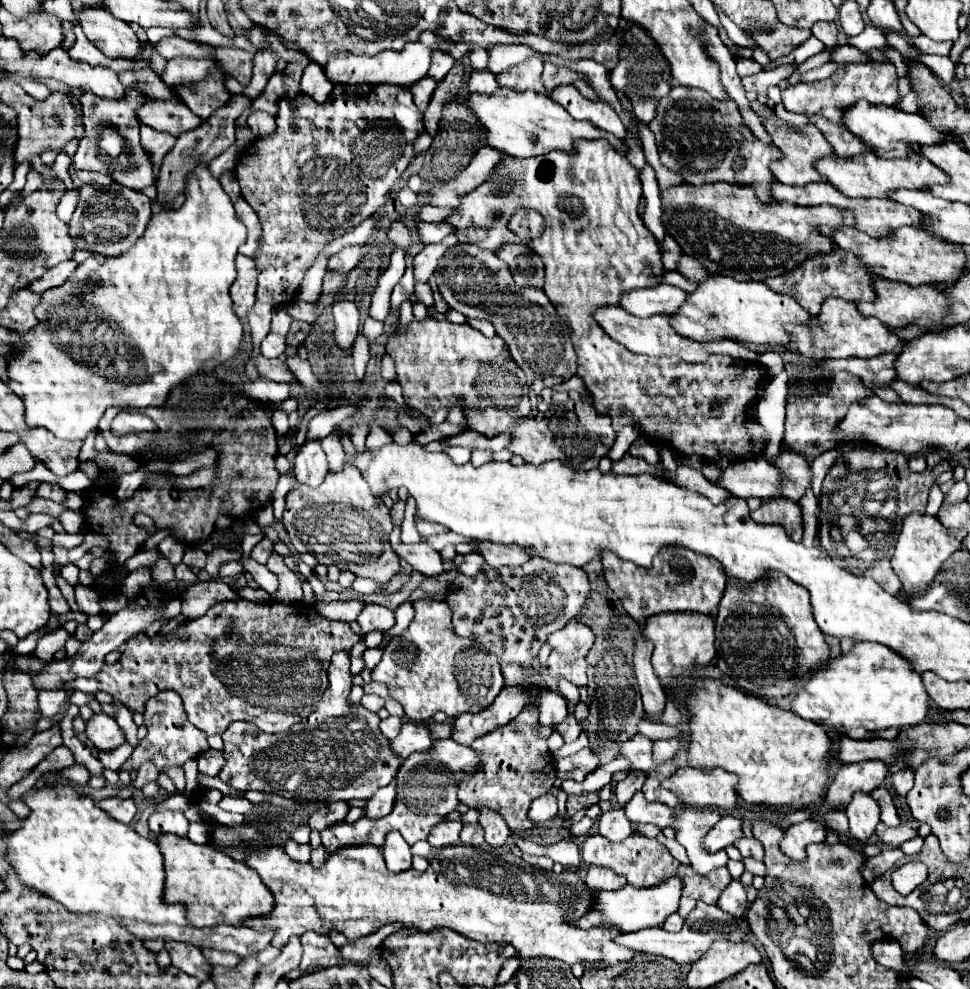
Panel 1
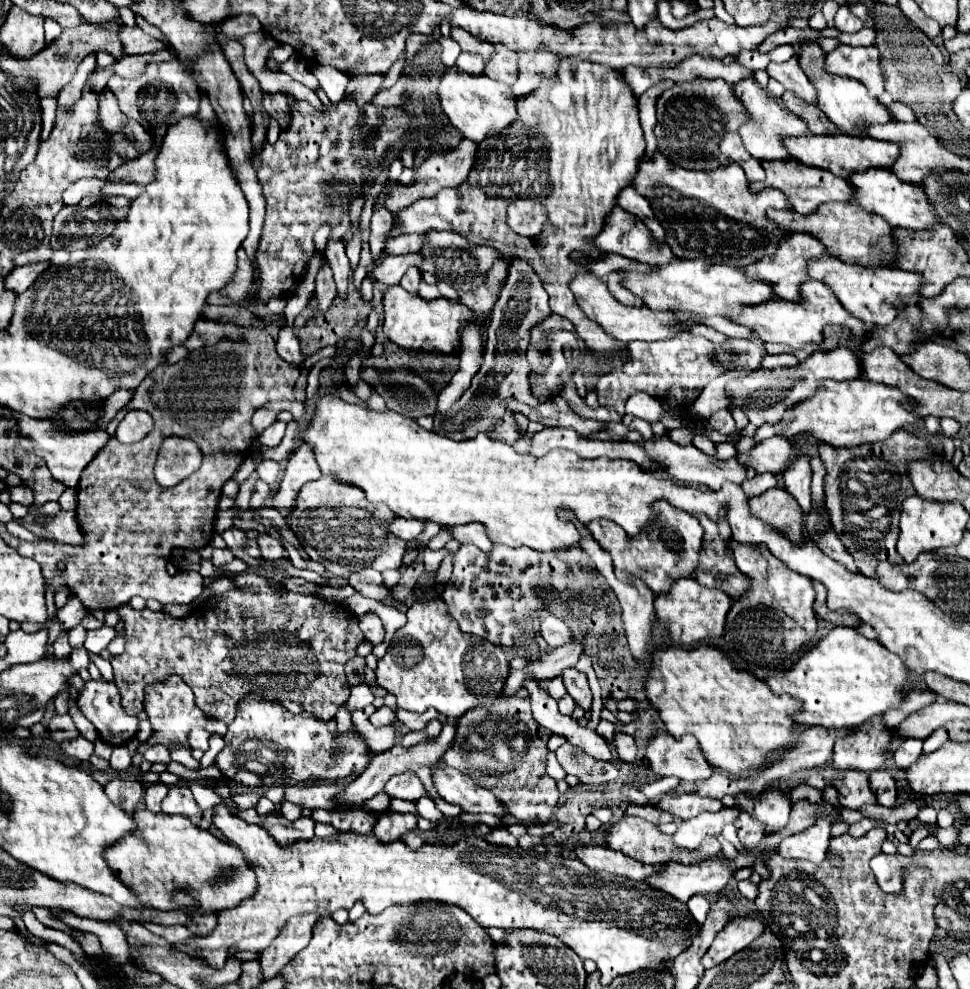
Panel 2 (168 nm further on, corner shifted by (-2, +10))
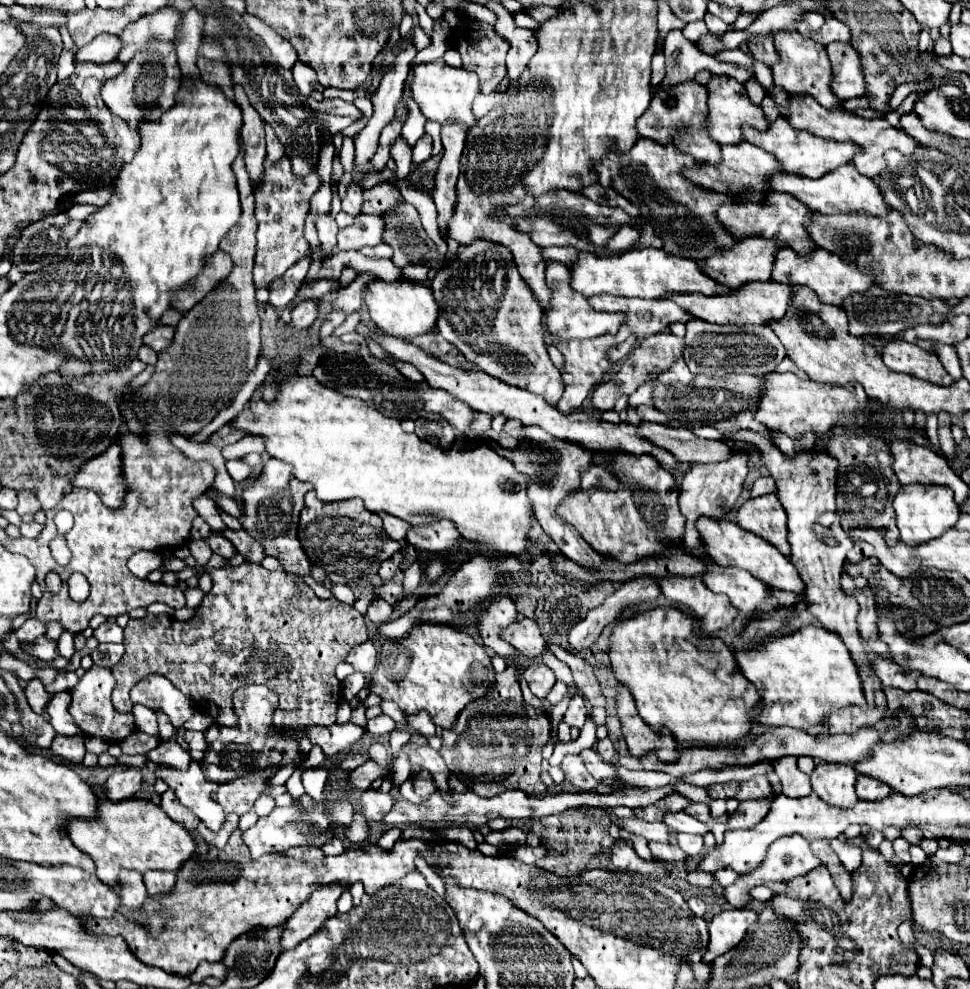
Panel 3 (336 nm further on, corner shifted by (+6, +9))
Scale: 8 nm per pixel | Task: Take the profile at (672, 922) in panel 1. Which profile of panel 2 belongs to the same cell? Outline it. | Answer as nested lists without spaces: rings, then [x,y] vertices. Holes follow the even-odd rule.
[[[696,895],[696,897],[692,897],[692,899],[688,901],[690,915],[692,915],[700,925],[706,921],[706,917],[708,917],[708,913],[710,913],[710,907],[712,907],[712,903],[710,903],[704,895]]]

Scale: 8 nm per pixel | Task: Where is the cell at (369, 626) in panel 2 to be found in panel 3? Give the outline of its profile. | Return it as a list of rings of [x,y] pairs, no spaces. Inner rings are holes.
[[[366,640],[360,646],[354,646],[346,656],[346,662],[350,662],[358,672],[364,672],[364,674],[370,674],[374,670],[376,660],[378,660],[378,652],[372,640]]]

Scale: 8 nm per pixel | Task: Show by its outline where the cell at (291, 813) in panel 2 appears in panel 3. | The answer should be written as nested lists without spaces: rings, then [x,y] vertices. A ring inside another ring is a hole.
[[[260,796],[258,800],[256,800],[256,804],[254,804],[254,810],[256,810],[256,814],[258,816],[268,816],[272,810],[274,810],[274,798],[270,798],[270,796]]]

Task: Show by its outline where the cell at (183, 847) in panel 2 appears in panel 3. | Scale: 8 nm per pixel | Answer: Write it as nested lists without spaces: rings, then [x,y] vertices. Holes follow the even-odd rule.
[[[96,788],[100,816],[96,820],[74,818],[68,824],[68,838],[86,852],[96,864],[96,876],[112,886],[112,890],[120,890],[120,870],[148,872],[148,870],[166,870],[176,872],[184,862],[188,862],[196,854],[196,840],[190,832],[168,818],[158,804],[152,804],[144,798],[130,798],[124,802],[110,802],[104,796],[104,788]]]

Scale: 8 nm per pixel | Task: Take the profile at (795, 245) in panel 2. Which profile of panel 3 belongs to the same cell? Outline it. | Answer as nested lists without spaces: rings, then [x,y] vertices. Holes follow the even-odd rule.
[[[742,238],[736,242],[736,246],[720,256],[712,256],[706,260],[696,260],[698,266],[710,276],[716,278],[718,282],[730,286],[730,288],[738,288],[750,282],[768,282],[770,274],[772,274],[772,266],[776,262],[776,250],[780,248],[778,242],[772,242],[768,238]]]

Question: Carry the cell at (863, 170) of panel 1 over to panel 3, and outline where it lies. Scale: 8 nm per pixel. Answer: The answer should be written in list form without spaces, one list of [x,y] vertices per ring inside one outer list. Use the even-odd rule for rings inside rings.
[[[778,116],[776,122],[766,132],[758,132],[752,126],[750,128],[744,126],[744,138],[748,142],[752,142],[754,146],[760,146],[766,152],[774,154],[782,162],[782,166],[788,174],[800,174],[800,176],[806,176],[806,178],[818,178],[826,172],[832,172],[838,166],[844,166],[844,162],[852,162],[852,158],[856,154],[864,152],[854,142],[826,140],[826,138],[818,138],[818,136],[806,132],[806,130],[796,130],[792,124],[788,124],[788,120],[784,116]]]

